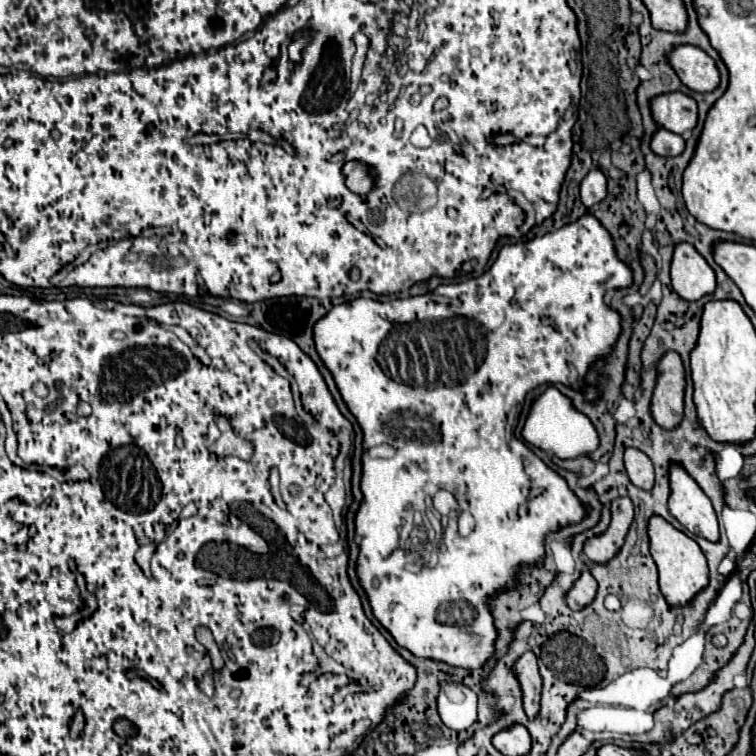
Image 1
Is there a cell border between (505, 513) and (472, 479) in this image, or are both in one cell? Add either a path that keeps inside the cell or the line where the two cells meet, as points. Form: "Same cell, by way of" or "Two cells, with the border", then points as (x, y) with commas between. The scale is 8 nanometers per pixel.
Same cell, by way of (487, 494)

